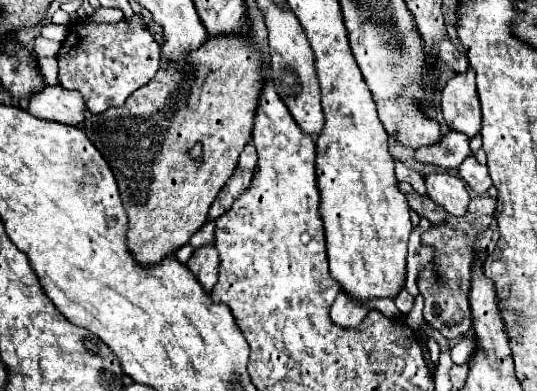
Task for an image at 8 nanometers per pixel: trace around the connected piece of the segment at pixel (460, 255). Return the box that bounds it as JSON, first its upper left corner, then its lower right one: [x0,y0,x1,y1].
[418,195,496,341]

